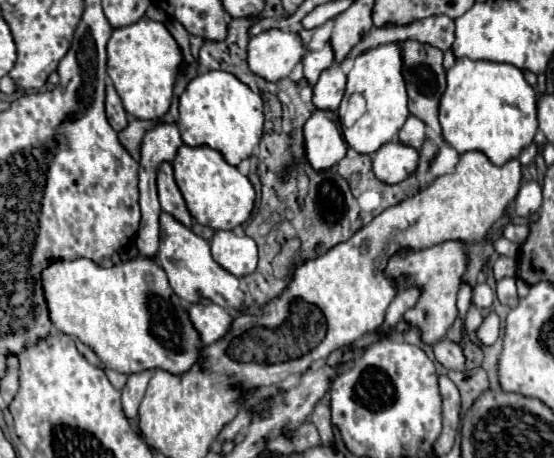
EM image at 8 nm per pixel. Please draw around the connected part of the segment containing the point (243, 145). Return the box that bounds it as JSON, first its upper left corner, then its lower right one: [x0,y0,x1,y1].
[178,70,264,166]

